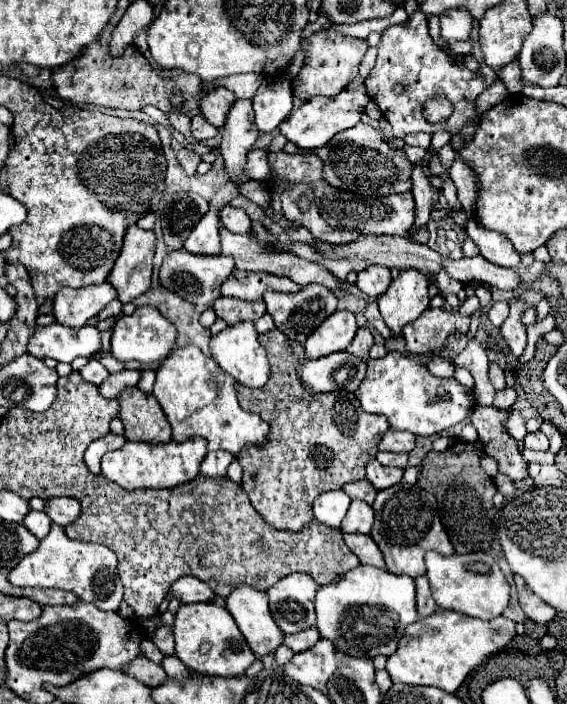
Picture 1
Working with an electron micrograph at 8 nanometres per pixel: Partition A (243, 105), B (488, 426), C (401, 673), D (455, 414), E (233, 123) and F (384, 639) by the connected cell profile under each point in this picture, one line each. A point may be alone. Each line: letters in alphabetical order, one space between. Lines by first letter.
A E
B
C
D
F

